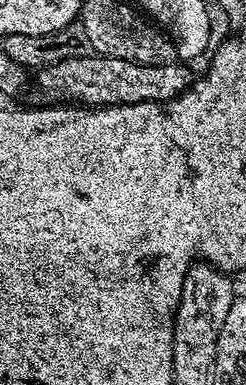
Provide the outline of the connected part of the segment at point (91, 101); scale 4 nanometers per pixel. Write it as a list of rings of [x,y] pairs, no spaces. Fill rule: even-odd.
[[[70,57],[53,61],[45,68],[38,70],[33,77],[33,85],[39,88],[39,93],[47,103],[82,103],[87,107],[102,107],[105,105],[136,105],[146,101],[171,101],[180,97],[191,86],[193,73],[183,63],[174,65],[142,65],[141,63],[129,63],[129,59],[113,59],[112,57]]]

